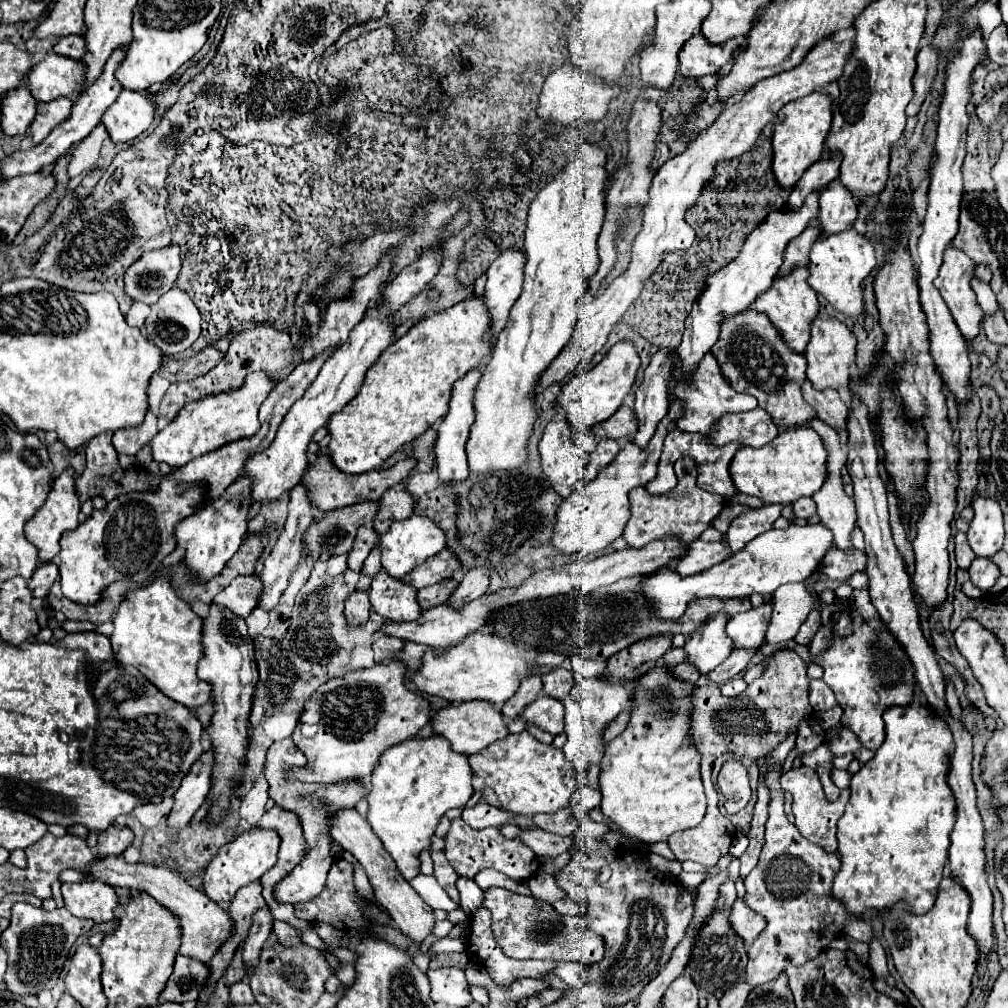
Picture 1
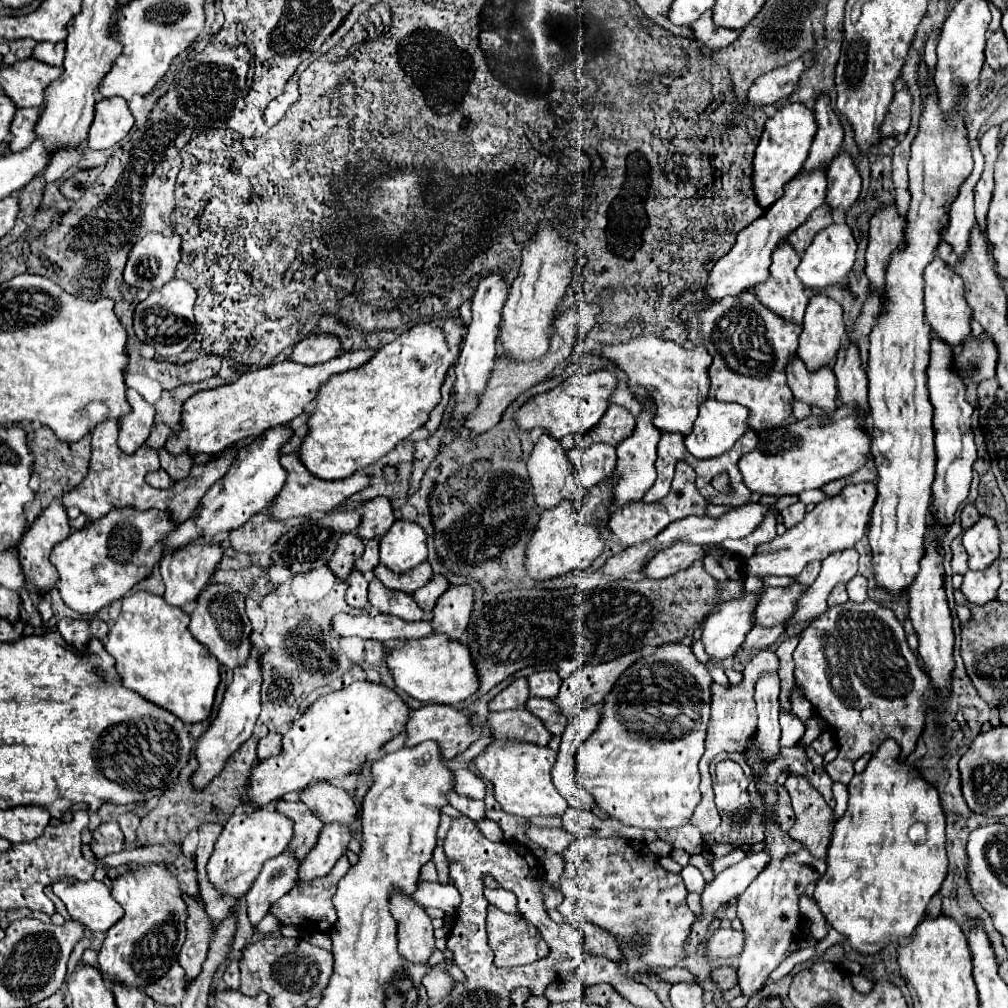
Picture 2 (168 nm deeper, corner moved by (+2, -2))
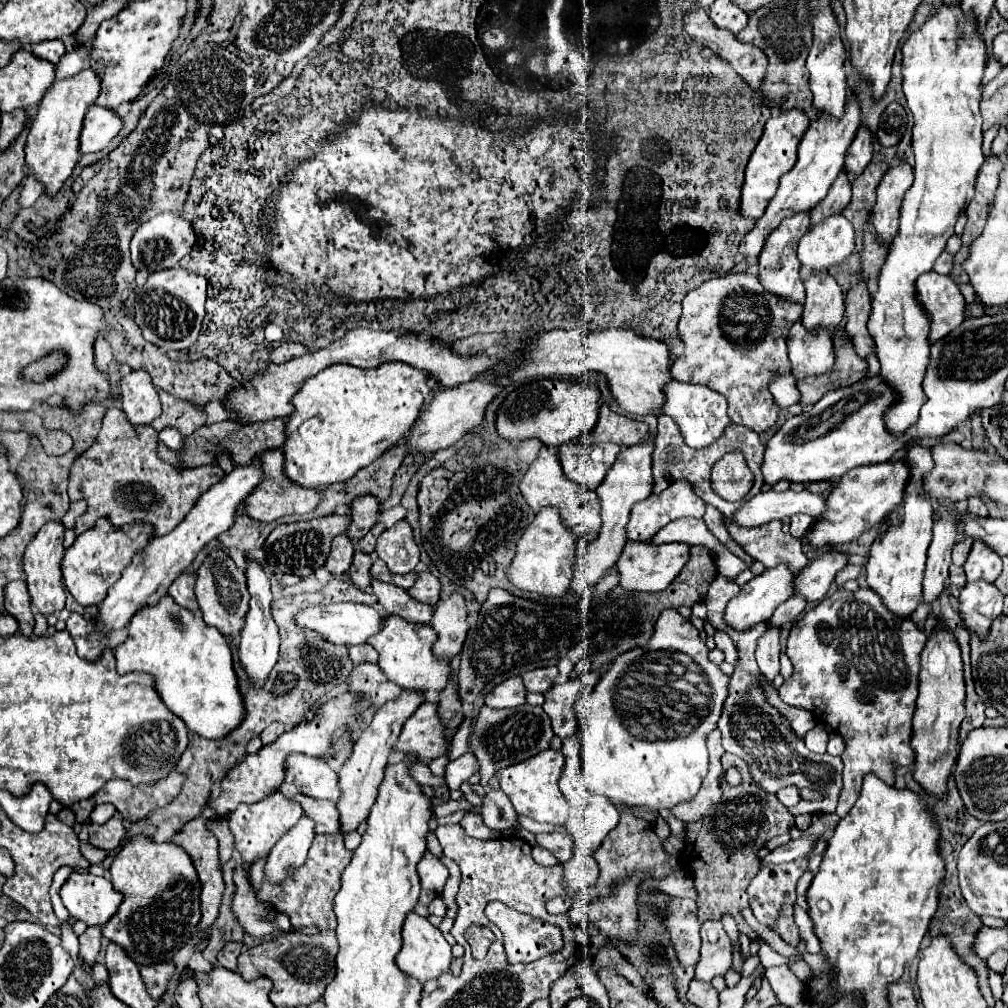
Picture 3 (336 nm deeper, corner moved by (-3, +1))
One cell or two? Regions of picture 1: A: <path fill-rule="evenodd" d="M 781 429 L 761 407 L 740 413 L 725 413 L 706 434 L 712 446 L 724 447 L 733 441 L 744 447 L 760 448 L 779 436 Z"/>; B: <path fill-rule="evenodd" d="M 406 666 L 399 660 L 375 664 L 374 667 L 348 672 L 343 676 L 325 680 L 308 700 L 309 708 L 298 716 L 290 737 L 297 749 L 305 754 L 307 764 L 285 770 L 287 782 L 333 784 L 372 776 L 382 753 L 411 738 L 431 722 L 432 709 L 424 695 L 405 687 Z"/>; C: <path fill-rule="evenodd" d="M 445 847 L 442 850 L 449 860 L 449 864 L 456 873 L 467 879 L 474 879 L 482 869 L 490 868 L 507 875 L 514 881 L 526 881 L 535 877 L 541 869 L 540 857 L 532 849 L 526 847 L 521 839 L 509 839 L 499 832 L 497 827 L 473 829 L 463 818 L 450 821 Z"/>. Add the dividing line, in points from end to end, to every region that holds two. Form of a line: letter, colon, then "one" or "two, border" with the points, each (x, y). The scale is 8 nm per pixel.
A: one
B: one
C: one

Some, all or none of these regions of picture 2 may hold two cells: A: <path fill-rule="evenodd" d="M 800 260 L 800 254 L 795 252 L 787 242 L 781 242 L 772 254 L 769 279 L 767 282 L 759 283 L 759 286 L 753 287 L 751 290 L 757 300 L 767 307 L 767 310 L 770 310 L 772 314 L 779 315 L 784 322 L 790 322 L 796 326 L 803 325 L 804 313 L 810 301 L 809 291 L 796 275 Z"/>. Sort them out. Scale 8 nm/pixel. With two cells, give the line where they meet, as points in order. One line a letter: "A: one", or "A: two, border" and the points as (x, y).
A: one

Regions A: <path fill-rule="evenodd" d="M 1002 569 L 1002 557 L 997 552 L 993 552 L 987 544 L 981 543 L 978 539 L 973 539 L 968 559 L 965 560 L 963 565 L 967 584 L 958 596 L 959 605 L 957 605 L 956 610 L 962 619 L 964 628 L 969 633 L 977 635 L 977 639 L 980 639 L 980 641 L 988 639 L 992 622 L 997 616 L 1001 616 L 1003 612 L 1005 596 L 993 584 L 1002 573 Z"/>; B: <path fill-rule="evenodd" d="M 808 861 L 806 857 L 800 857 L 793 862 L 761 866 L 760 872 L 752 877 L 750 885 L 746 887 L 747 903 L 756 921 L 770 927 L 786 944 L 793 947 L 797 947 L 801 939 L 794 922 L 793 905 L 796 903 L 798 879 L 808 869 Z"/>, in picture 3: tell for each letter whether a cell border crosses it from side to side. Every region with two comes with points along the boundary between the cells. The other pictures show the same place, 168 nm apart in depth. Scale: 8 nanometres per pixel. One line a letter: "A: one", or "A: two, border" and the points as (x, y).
A: two, border (967, 583), (980, 579), (992, 583)
B: two, border (792, 905), (785, 903), (779, 909), (771, 927)

